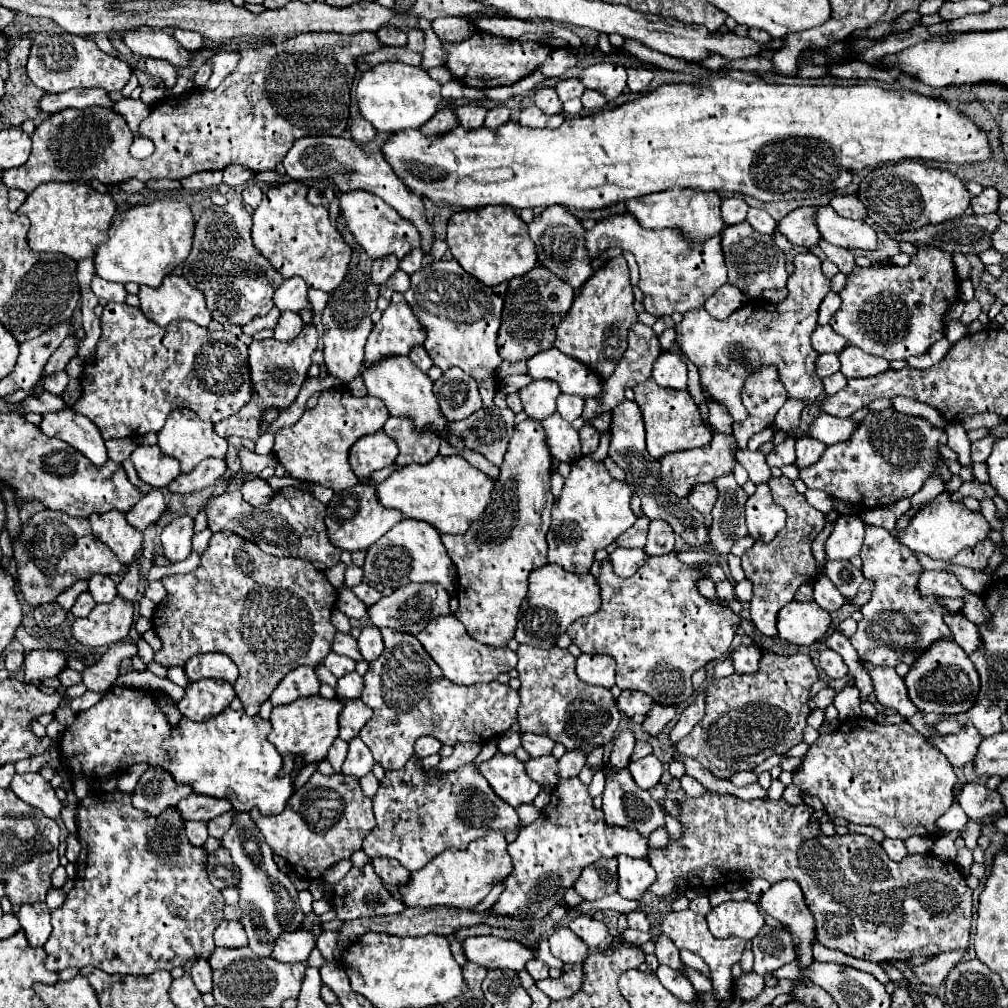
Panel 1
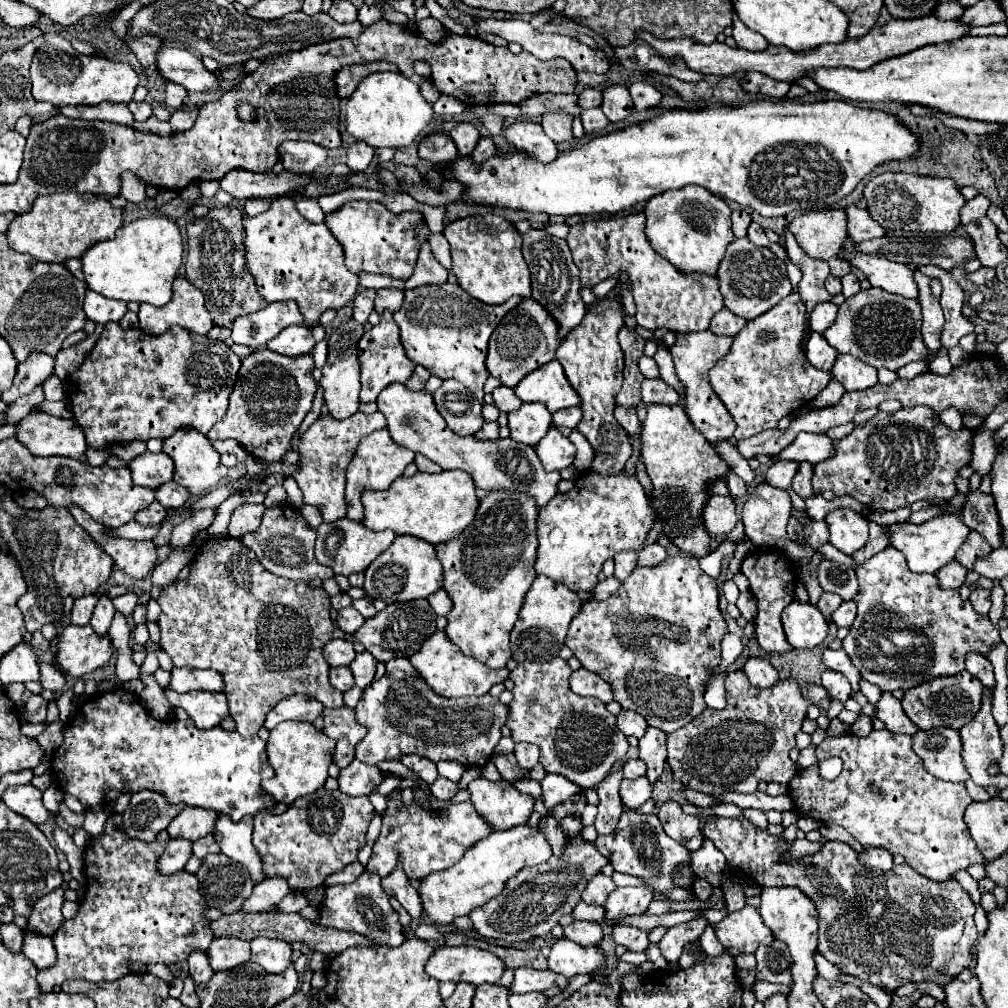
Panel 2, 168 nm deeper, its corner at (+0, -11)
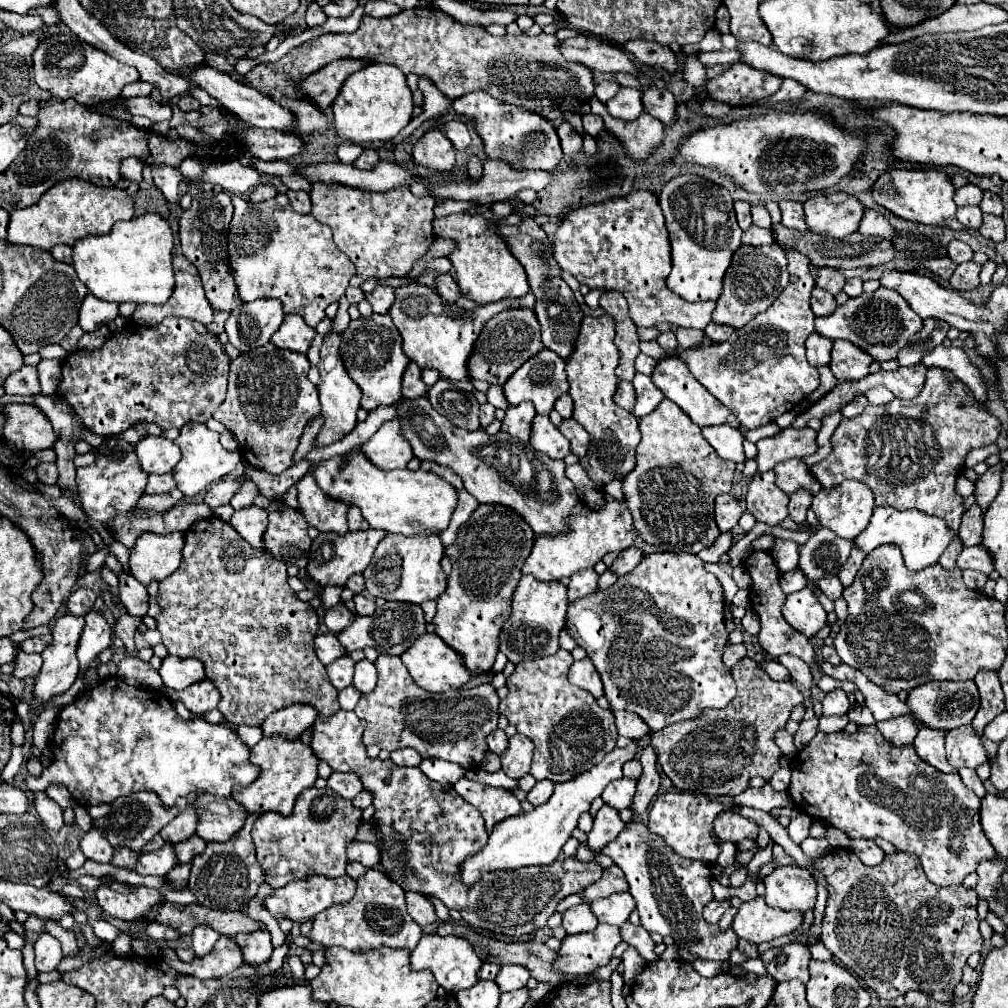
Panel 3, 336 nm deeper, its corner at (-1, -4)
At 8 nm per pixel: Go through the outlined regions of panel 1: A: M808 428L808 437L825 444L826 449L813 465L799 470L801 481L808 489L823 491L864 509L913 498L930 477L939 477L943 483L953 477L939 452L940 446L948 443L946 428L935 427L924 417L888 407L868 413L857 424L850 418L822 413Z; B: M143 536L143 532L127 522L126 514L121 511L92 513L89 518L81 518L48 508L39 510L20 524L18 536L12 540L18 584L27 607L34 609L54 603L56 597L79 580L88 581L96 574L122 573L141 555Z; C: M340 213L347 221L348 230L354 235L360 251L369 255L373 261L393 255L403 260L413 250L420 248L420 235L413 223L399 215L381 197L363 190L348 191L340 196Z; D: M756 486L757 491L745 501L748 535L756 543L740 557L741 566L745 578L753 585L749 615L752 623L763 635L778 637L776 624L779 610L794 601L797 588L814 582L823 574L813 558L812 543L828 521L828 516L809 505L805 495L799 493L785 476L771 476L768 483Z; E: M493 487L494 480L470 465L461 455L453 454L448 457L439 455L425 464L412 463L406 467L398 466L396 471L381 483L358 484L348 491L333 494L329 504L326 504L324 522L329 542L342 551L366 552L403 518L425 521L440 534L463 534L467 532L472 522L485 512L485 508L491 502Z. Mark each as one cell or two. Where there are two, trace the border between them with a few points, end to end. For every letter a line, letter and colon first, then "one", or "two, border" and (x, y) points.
A: two, border (858, 424), (844, 441), (826, 446)
B: two, border (88, 518), (92, 533), (125, 567)
C: one
D: two, border (768, 483), (772, 498), (786, 514), (785, 523), (768, 542), (760, 540), (756, 542)
E: two, border (373, 483), (377, 501), (382, 506), (397, 509), (403, 517)

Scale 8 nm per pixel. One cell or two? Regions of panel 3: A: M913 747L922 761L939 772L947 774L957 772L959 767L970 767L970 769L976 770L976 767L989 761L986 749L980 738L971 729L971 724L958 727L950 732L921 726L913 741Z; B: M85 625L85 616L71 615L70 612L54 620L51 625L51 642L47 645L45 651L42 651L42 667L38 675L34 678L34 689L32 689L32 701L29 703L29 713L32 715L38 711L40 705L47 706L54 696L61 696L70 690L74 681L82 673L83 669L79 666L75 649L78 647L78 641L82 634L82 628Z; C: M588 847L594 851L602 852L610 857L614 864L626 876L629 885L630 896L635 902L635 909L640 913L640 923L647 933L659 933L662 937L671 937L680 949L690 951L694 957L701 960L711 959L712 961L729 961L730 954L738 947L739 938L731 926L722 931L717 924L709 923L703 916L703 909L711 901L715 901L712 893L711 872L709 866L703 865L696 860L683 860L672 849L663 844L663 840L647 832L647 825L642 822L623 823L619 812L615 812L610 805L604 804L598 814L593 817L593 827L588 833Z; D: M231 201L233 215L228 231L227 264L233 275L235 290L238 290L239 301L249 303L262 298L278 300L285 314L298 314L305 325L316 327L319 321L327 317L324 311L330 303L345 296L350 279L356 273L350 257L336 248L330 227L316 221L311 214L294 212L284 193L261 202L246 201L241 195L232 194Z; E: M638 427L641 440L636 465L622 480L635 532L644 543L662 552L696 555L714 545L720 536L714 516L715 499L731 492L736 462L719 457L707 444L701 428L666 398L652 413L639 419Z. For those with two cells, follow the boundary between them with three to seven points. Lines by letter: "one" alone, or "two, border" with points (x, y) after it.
A: two, border (947, 732), (944, 737), (945, 757), (956, 770)
B: one
C: two, border (626, 824), (612, 840), (600, 849), (601, 851)
D: one
E: one

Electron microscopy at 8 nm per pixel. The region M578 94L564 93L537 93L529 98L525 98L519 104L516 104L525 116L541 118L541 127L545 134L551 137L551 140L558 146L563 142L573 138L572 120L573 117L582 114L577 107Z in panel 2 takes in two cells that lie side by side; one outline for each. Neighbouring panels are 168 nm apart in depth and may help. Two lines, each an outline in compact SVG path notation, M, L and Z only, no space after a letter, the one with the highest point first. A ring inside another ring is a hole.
M537 93L529 98L525 98L519 104L516 104L521 110L521 114L525 116L538 117L543 116L547 112L565 111L571 117L582 114L582 111L577 107L578 94L564 93Z
M553 111L543 114L541 118L541 127L545 134L551 137L551 140L558 146L562 146L563 142L573 138L572 120L569 114L565 111Z

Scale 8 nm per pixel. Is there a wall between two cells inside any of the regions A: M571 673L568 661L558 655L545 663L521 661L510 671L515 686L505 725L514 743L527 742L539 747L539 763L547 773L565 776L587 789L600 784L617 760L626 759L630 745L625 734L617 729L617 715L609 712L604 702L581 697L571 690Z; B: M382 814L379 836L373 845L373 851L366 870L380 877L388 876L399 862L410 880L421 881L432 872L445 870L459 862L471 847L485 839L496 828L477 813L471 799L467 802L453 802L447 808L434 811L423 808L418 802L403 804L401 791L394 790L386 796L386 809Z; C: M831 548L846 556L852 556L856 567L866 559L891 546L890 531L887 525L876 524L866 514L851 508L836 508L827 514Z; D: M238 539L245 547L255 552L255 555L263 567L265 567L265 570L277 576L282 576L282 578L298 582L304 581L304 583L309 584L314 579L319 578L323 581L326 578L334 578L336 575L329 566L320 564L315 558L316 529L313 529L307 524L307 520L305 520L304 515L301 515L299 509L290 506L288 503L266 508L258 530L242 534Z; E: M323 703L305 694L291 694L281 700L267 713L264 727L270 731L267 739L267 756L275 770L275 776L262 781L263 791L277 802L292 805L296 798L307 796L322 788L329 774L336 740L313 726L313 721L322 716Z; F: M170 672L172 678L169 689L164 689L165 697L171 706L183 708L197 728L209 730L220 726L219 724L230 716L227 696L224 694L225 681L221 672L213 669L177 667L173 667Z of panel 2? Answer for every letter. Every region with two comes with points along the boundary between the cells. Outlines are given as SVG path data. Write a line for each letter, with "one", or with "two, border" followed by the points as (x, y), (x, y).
A: one
B: one
C: two, border (868, 519), (867, 539), (860, 549), (852, 554), (852, 557)
D: one
E: two, border (312, 723), (306, 720), (281, 721), (270, 731)
F: two, border (169, 689), (180, 692), (192, 689), (223, 692)

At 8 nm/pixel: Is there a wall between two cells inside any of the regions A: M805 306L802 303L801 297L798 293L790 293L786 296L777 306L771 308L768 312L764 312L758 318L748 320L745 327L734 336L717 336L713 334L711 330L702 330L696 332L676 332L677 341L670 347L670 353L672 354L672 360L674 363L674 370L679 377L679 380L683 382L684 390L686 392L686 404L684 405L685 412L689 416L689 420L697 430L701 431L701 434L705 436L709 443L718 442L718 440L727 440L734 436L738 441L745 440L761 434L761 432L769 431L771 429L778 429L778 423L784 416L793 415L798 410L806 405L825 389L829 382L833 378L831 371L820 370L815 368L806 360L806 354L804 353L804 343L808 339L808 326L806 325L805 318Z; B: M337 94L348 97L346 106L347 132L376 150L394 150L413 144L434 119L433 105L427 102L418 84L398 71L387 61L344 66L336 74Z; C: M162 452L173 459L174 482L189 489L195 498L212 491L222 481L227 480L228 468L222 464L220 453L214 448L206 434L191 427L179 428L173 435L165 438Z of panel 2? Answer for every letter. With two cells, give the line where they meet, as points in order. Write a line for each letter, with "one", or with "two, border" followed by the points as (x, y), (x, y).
A: two, border (734, 337), (728, 352), (708, 372), (708, 381), (712, 389), (734, 419), (733, 435)
B: two, border (398, 71), (384, 70), (369, 74), (356, 86), (350, 97)
C: one

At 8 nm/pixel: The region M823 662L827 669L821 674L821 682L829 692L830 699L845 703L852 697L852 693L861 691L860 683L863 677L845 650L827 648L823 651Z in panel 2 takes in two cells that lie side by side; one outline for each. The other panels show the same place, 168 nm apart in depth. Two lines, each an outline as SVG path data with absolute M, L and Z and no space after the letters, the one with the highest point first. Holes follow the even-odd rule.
M827 648L827 650L823 651L823 662L827 669L836 670L836 672L841 672L842 675L847 677L852 693L857 694L857 692L861 691L860 683L863 677L861 677L861 673L855 668L845 650L830 650Z
M826 669L821 674L821 682L825 690L829 692L830 699L845 703L849 697L852 697L852 689L845 675L836 670Z

